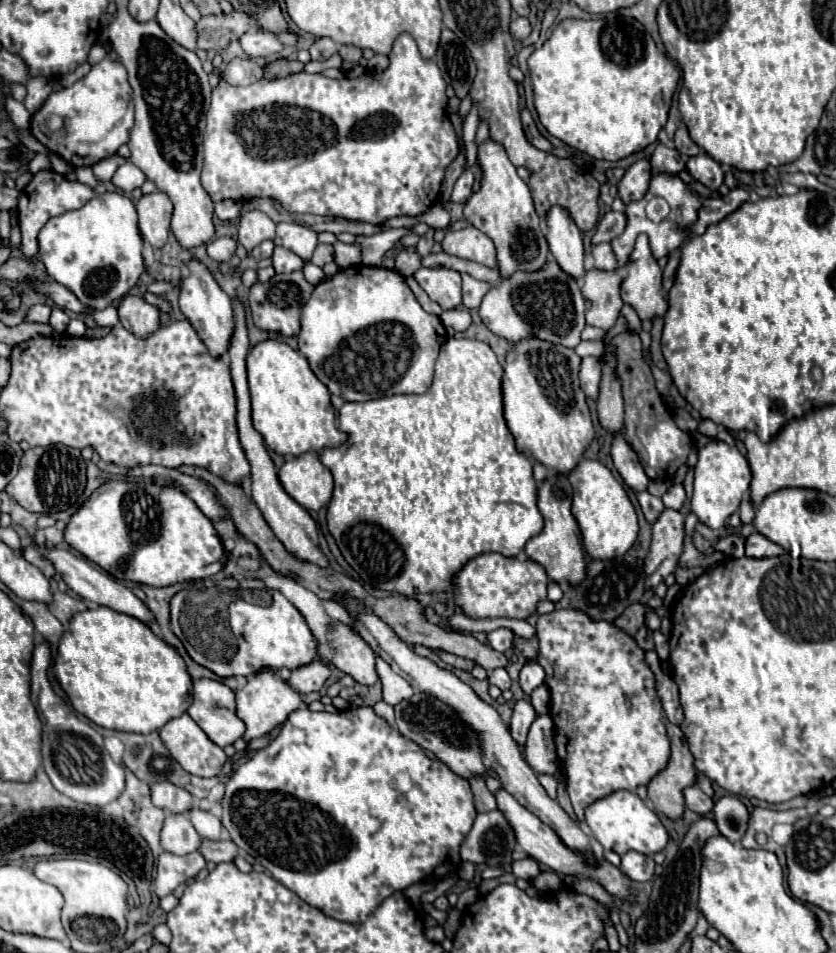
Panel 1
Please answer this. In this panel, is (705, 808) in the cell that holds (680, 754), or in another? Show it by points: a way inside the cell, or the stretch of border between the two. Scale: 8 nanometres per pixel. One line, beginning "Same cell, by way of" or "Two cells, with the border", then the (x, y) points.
Two cells, with the border (686, 808), (685, 798), (682, 794), (683, 789), (685, 789), (685, 787), (690, 787), (691, 785), (696, 784)

